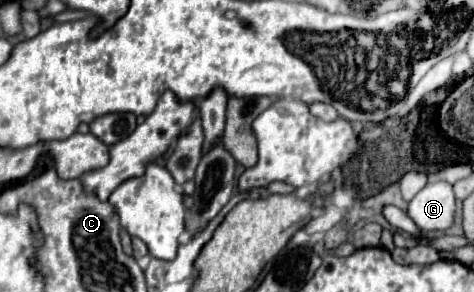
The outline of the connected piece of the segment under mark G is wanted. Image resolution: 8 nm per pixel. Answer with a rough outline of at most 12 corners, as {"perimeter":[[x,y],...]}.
{"perimeter":[[428,182],[408,202],[420,230],[448,230],[456,198],[448,182]]}

